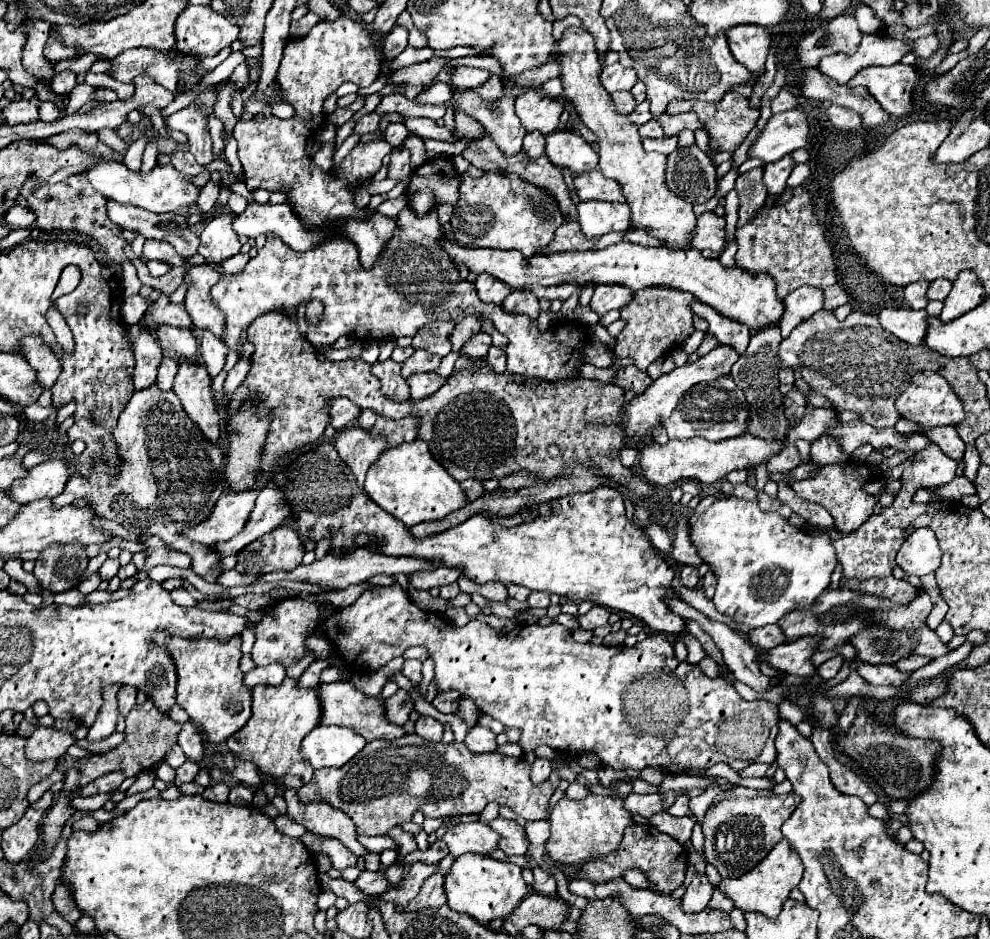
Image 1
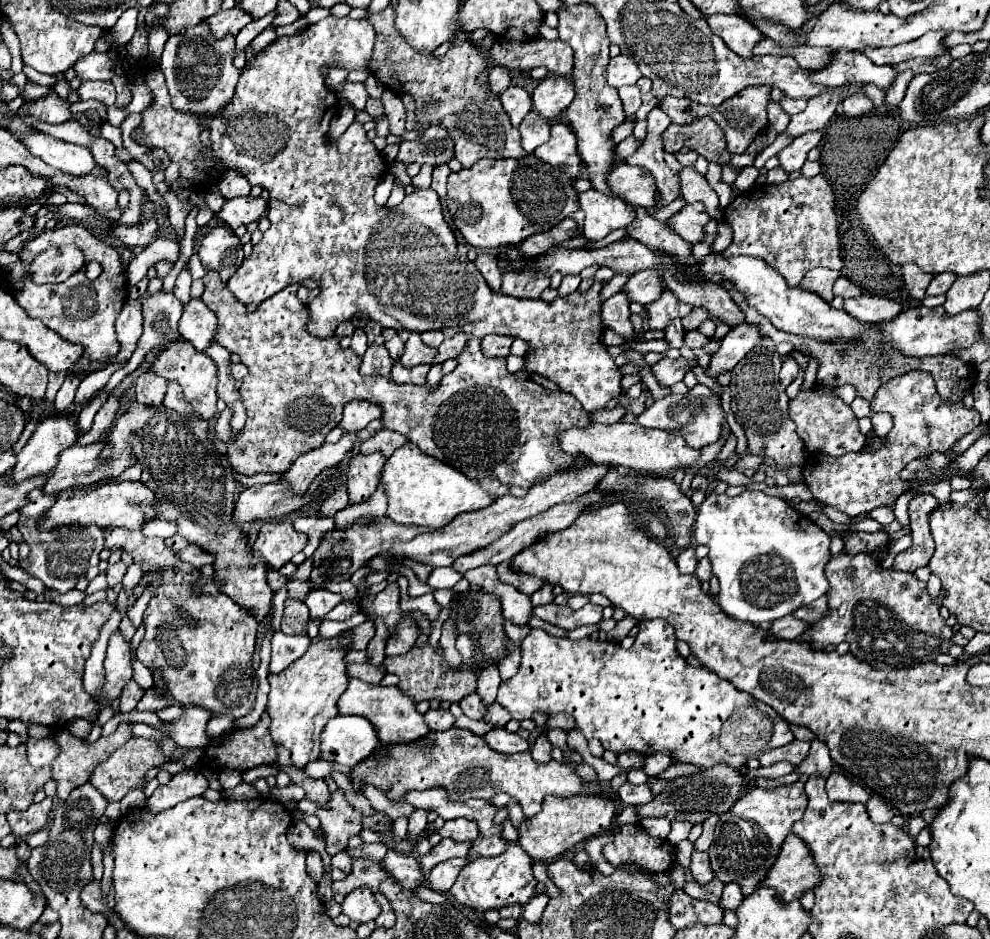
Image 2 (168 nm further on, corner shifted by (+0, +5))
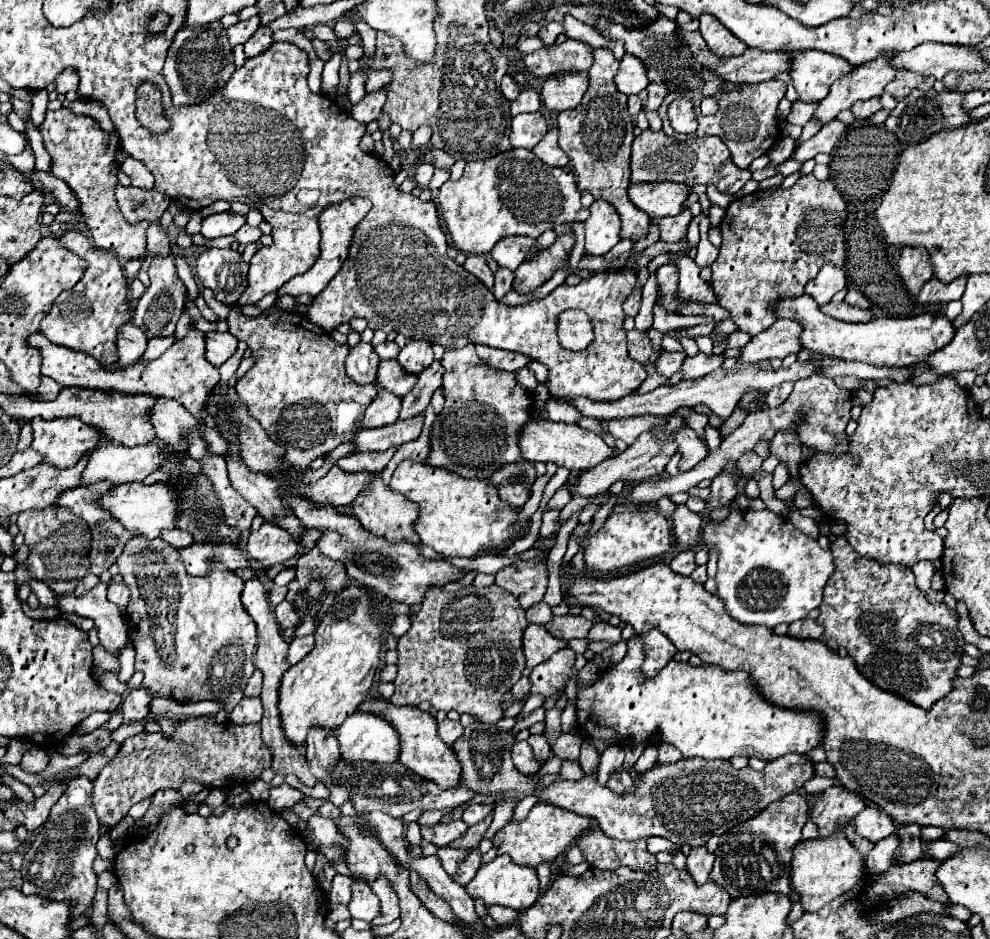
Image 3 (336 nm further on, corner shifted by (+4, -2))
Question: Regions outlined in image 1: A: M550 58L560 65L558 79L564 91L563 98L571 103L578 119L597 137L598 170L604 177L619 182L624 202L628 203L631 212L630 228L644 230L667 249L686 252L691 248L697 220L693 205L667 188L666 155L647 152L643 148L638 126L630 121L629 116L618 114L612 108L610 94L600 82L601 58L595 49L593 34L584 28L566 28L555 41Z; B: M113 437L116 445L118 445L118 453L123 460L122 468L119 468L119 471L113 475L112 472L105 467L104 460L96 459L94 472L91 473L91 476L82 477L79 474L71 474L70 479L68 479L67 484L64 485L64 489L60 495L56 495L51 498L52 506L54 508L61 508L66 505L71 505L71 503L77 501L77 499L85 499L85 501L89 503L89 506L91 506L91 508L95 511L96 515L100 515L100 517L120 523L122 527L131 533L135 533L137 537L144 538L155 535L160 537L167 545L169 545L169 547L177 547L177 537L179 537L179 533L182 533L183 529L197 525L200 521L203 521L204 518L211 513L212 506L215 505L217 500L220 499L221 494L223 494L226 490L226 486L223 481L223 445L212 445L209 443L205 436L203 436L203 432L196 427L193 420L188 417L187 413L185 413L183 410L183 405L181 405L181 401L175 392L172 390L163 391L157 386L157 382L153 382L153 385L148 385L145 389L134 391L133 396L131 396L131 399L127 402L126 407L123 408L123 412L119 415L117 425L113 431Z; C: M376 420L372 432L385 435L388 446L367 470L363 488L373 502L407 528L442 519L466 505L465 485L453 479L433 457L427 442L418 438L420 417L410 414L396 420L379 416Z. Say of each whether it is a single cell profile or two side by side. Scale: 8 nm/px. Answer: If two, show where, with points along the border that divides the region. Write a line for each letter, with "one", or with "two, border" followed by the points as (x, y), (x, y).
A: one
B: one
C: two, border (417, 438), (402, 441), (388, 446)

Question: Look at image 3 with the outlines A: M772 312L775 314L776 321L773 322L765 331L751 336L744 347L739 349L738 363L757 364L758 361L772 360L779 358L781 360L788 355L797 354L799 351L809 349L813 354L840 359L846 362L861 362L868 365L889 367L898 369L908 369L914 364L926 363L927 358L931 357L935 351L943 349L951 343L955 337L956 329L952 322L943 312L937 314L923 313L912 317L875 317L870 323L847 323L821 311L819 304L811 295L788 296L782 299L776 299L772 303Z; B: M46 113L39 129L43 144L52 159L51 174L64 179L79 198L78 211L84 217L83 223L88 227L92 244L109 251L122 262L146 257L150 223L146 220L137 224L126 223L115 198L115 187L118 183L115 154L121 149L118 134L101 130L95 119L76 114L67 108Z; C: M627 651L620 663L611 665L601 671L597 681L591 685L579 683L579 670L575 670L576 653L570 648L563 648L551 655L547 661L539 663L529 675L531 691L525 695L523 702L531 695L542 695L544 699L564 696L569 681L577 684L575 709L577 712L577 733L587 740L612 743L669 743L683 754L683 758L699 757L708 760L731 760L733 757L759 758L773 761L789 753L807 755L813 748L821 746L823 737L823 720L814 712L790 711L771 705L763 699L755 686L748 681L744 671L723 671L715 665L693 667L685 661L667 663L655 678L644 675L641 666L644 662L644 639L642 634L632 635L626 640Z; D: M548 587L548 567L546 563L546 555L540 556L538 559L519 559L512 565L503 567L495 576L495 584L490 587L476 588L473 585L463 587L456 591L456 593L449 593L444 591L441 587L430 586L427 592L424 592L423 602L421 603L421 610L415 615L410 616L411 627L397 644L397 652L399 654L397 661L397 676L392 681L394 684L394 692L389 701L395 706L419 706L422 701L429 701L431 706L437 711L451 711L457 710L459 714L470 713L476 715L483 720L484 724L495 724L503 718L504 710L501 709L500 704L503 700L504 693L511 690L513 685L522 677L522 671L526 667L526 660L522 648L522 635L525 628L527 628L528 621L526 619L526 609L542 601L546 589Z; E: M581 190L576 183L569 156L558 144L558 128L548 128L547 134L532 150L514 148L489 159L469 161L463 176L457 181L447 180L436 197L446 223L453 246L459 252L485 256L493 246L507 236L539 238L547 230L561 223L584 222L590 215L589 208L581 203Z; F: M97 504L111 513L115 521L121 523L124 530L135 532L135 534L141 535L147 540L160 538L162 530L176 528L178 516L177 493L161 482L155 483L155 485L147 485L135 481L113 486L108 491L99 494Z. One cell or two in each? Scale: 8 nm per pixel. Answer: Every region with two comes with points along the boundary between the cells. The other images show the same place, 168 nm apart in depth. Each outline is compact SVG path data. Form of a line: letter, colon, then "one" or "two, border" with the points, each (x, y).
A: two, border (776, 319), (788, 318), (799, 325), (801, 329), (798, 341), (802, 347)
B: one
C: one
D: two, border (495, 584), (509, 592), (525, 610)
E: two, border (532, 150), (543, 163), (550, 166), (569, 166)
F: one

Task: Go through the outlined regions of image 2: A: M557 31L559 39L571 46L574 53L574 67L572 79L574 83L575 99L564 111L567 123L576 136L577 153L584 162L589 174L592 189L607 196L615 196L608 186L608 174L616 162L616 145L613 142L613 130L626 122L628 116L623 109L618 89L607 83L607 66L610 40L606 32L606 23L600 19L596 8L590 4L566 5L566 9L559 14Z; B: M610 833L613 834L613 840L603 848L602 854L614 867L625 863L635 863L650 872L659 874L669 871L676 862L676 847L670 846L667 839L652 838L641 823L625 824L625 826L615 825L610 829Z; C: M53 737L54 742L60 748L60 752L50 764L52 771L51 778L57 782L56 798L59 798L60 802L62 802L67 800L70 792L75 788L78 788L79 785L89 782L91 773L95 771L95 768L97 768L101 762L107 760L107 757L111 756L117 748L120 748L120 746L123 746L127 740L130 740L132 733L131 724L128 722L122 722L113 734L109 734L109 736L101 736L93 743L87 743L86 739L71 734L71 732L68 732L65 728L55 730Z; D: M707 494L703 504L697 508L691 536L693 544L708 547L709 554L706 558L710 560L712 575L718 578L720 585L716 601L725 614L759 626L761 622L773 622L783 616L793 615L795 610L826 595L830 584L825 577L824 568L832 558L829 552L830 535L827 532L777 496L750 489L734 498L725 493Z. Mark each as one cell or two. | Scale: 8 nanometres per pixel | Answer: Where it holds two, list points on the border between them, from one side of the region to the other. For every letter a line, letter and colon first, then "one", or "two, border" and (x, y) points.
A: one
B: one
C: one
D: one

